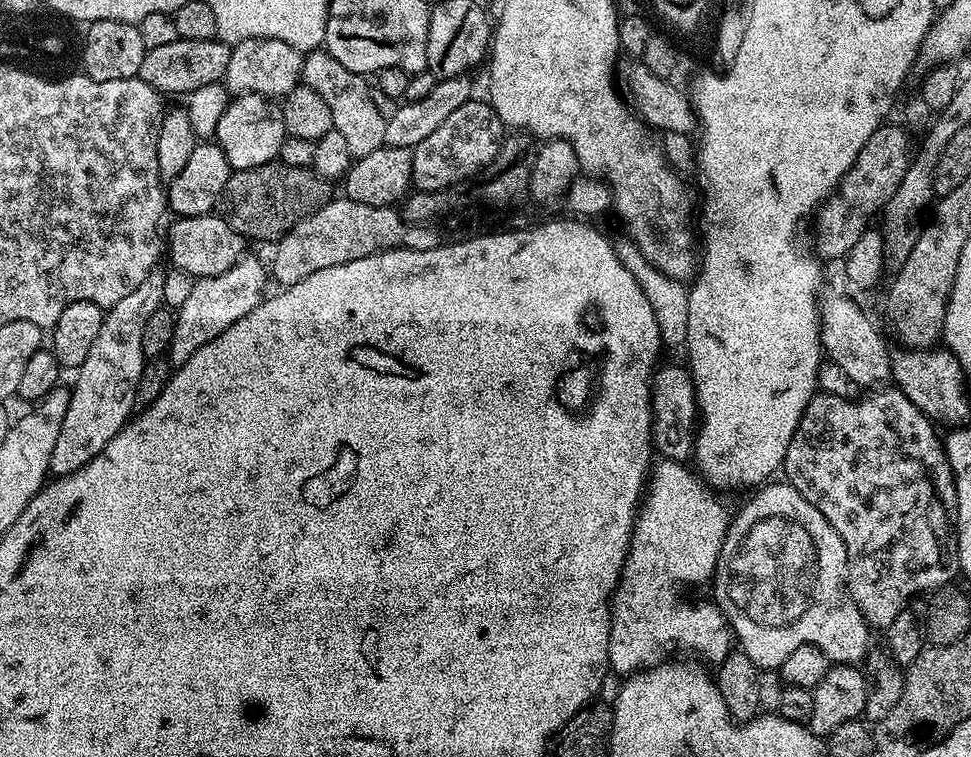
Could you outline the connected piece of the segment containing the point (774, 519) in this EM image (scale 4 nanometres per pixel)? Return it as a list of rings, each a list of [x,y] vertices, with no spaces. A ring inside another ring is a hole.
[[[765,483],[752,494],[757,496],[750,497],[748,504],[741,506],[740,513],[731,517],[716,563],[715,603],[719,604],[727,618],[739,647],[748,655],[750,662],[756,664],[757,669],[779,669],[790,653],[803,644],[818,646],[818,650],[825,652],[829,661],[859,665],[870,651],[870,625],[864,621],[864,615],[848,592],[846,546],[834,526],[830,526],[830,522],[792,484],[776,483]],[[796,556],[802,563],[809,563],[808,605],[801,610],[800,616],[796,616]]]

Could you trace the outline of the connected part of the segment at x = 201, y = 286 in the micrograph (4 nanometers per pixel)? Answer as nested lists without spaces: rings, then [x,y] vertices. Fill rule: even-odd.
[[[251,254],[245,255],[222,274],[197,279],[194,290],[190,290],[190,297],[186,298],[186,302],[175,313],[175,328],[168,356],[186,356],[190,359],[203,344],[218,338],[218,334],[238,322],[238,318],[250,314],[250,310],[261,304],[267,280],[270,280],[270,276],[266,271],[265,261],[263,264],[262,261],[255,260]]]

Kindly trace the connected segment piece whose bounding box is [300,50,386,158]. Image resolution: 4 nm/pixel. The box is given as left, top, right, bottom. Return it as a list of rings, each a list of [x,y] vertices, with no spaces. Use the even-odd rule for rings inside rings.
[[[313,50],[304,56],[304,65],[300,70],[302,83],[310,90],[317,92],[326,106],[330,106],[332,127],[342,134],[350,154],[354,158],[374,154],[374,150],[385,147],[386,117],[378,114],[378,106],[374,106],[372,92],[363,75],[346,70],[342,62],[333,58],[327,50]]]

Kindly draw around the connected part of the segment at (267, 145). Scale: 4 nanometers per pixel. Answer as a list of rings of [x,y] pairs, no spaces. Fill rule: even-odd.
[[[237,96],[222,114],[214,140],[226,154],[233,170],[239,170],[273,163],[279,157],[285,135],[280,109],[269,97]]]

